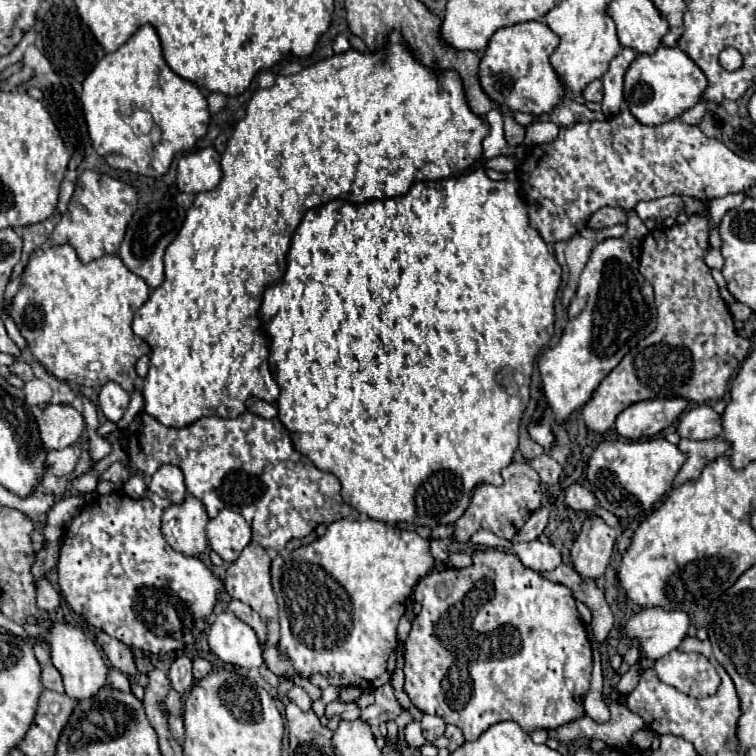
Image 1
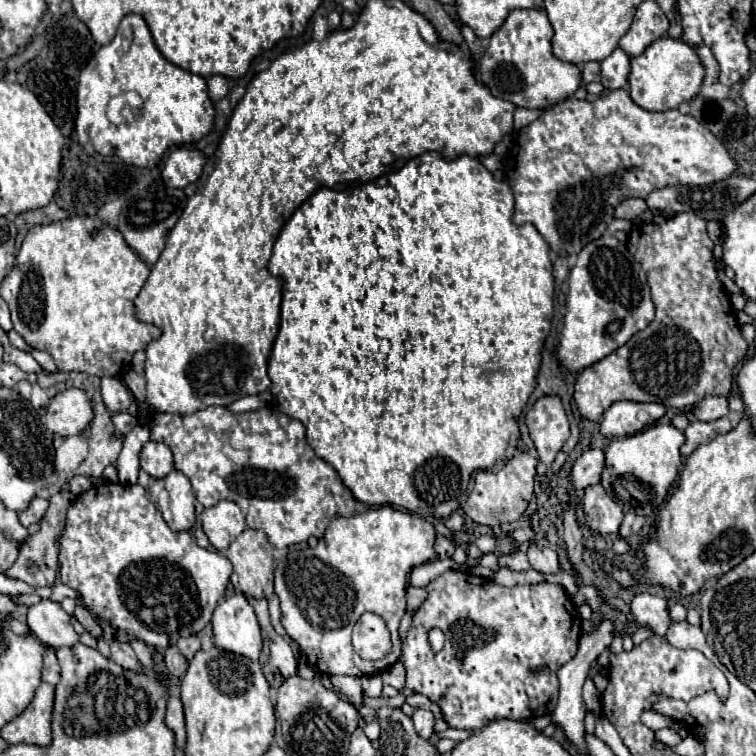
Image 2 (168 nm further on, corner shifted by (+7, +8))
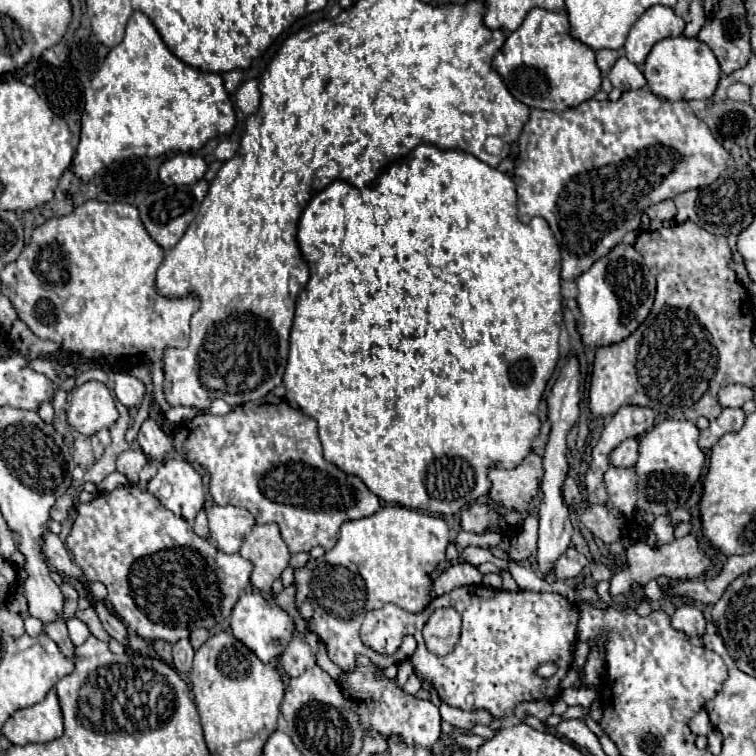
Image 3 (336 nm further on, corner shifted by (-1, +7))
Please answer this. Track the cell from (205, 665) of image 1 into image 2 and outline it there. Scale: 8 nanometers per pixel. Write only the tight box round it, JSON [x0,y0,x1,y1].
[175,635,201,661]

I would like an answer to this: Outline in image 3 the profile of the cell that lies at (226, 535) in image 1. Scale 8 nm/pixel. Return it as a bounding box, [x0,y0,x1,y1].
[209,506,255,554]

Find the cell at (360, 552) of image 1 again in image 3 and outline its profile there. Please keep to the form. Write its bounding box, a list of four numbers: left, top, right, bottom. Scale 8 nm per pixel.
[295,506,449,668]

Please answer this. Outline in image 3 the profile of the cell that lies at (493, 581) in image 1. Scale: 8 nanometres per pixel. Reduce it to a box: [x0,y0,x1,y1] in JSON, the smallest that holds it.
[409,586,579,718]

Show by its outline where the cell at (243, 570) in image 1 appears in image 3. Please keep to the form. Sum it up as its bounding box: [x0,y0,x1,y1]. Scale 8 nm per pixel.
[241,522,291,592]

